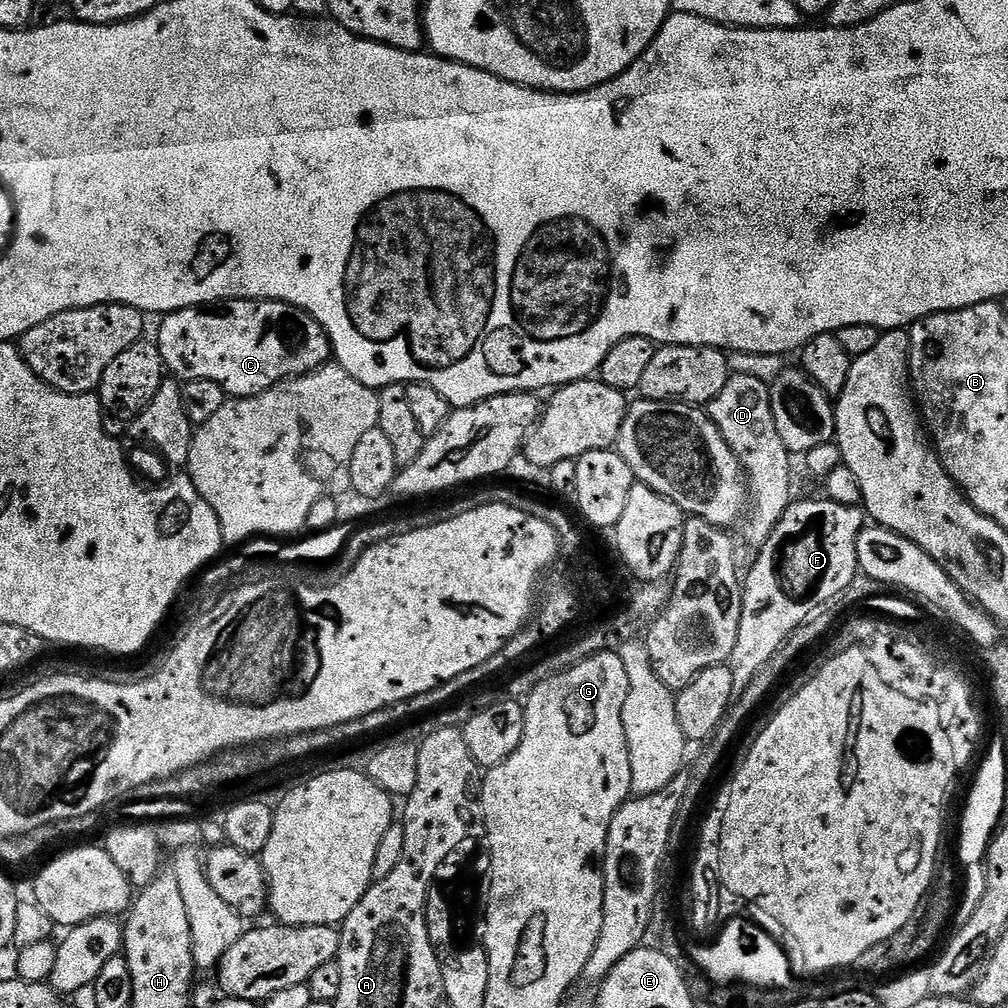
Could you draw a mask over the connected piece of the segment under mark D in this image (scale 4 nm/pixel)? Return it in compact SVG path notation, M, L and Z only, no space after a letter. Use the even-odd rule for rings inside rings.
M750 374L729 375L726 386L722 386L722 394L714 398L706 406L708 416L718 426L722 438L730 446L730 450L744 467L750 489L750 507L743 517L744 540L759 550L780 518L791 504L794 494L792 490L792 454L785 442L778 435L778 426L774 426L774 410L770 402L772 393L769 381L750 378Z

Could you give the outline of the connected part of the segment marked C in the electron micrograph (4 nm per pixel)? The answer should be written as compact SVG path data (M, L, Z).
M226 300L215 306L201 306L199 308L183 308L177 312L167 313L160 324L160 333L154 336L154 342L160 348L160 353L164 359L164 367L177 381L197 380L207 378L210 382L218 382L222 386L225 397L243 398L246 396L256 396L268 388L273 388L275 384L281 384L283 380L292 380L296 376L305 376L311 372L317 372L333 359L332 344L328 340L326 330L313 316L306 314L301 308L295 308L289 304L284 304L280 300Z

